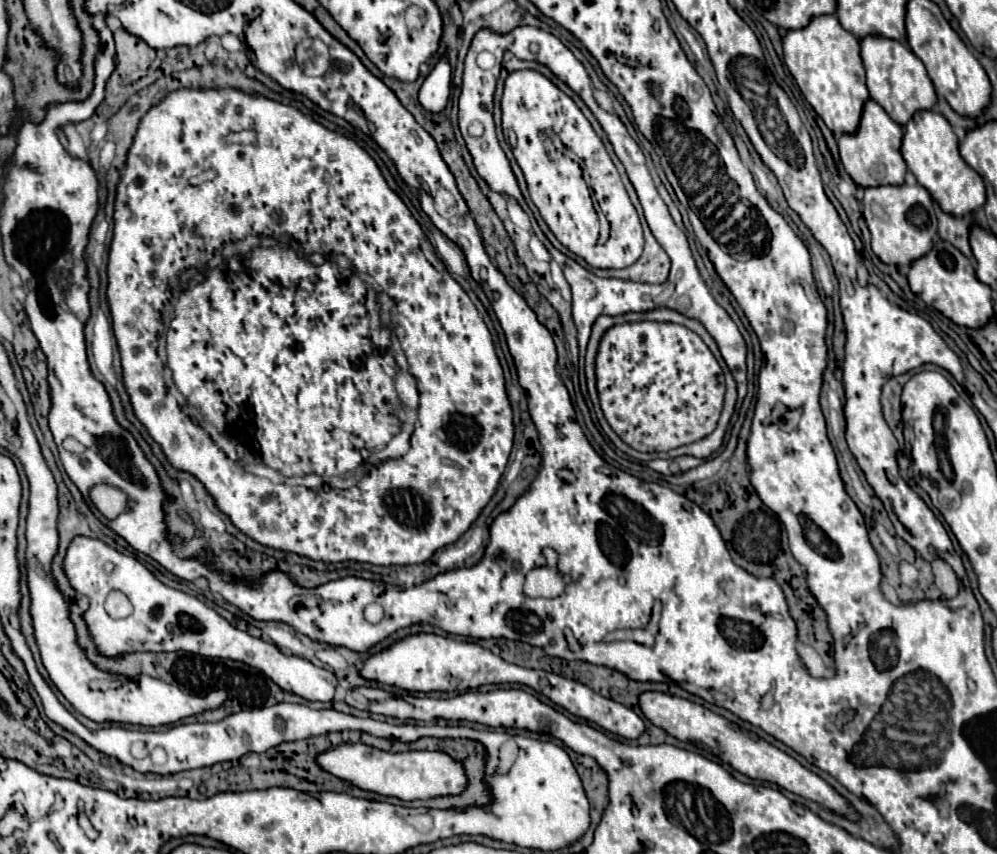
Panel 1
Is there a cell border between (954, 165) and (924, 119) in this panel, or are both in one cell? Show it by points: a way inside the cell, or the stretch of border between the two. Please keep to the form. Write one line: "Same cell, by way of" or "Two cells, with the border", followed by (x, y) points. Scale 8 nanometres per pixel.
Same cell, by way of (936, 143)

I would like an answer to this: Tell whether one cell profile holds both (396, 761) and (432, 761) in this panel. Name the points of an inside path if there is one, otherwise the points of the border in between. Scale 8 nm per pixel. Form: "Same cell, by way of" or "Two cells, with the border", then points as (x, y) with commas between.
Same cell, by way of (414, 756)

